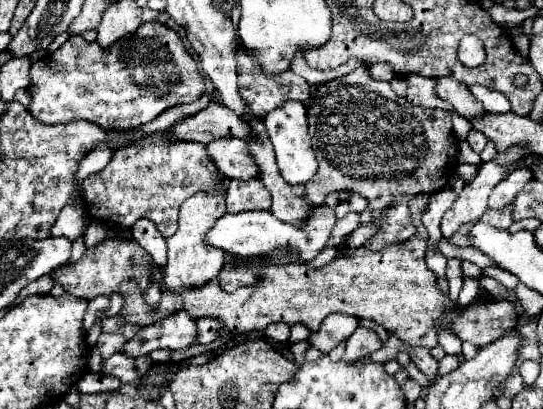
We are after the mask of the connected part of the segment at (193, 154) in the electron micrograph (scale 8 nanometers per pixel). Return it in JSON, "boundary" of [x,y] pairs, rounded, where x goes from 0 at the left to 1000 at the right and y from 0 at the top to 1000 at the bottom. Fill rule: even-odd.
{"boundary":[[[282,325],[241,359],[212,369],[201,403],[179,418],[175,428],[160,433],[149,457],[153,457],[153,487],[160,501],[160,516],[175,540],[190,550],[193,545],[212,550],[212,555],[241,555],[252,535],[271,531],[289,550],[300,579],[315,579],[326,565],[330,501],[363,467],[389,467],[389,462],[411,457],[403,452],[411,438],[414,433],[396,413],[396,403],[381,384],[374,350],[326,350],[326,345],[311,345],[300,325],[297,330]]]}

